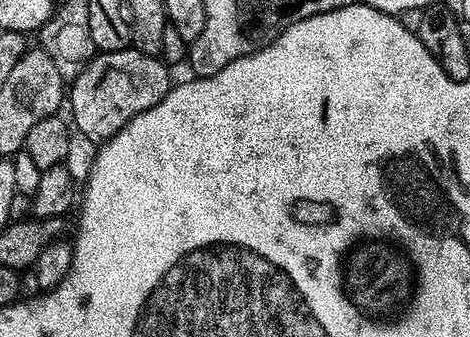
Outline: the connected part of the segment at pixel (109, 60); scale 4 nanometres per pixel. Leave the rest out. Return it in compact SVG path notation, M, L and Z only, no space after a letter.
M132 48L94 53L87 68L83 68L83 72L79 72L79 76L72 79L67 90L67 110L69 106L70 112L73 113L71 122L76 133L78 130L83 137L90 138L91 141L97 142L96 144L104 144L110 138L114 138L132 118L139 116L139 112L155 108L155 104L159 104L159 100L163 100L163 96L167 96L171 89L169 70L160 62L161 60L160 57L144 54Z

